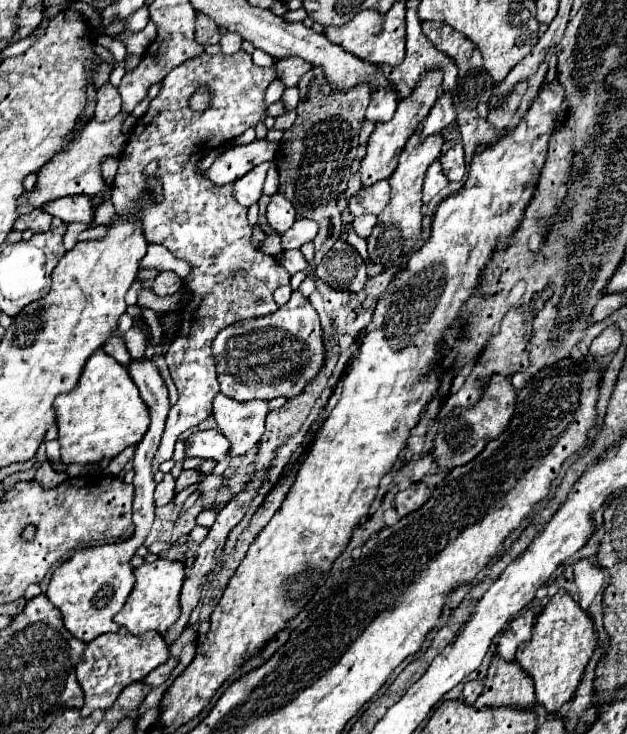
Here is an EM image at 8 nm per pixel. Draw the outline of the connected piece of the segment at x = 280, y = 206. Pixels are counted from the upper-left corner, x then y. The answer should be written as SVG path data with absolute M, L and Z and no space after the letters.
M282 194L272 196L272 200L268 204L268 210L266 210L266 216L268 216L270 228L274 232L280 232L280 234L284 234L296 220L294 206Z

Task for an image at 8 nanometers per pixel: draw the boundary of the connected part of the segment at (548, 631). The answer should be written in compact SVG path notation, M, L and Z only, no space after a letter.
M560 590L536 618L532 640L526 646L518 648L516 664L520 664L520 668L534 680L536 702L542 704L550 714L554 714L572 700L586 664L596 650L598 638L592 618L580 610L578 602L574 602L568 592Z

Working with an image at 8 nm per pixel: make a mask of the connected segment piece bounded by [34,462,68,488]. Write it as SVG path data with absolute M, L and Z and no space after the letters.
M44 462L37 470L34 479L42 484L42 488L54 488L54 486L62 484L64 480L68 480L68 474L66 472L54 472L52 466L48 462Z

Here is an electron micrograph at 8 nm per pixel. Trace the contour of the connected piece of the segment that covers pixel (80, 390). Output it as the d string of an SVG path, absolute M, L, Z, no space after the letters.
M96 350L88 358L78 386L70 394L58 396L54 406L60 456L66 464L88 464L100 462L102 458L114 458L124 448L138 444L150 426L148 406L140 398L128 370L104 350Z

